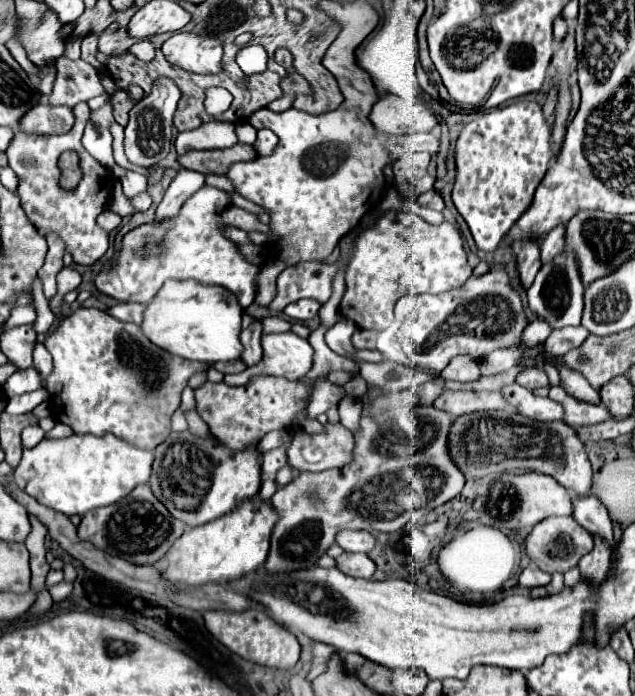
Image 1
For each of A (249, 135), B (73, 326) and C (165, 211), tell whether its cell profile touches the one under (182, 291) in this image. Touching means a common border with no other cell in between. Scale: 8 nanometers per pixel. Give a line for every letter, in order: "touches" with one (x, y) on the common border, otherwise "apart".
A: apart
B: touches (166, 350)
C: apart

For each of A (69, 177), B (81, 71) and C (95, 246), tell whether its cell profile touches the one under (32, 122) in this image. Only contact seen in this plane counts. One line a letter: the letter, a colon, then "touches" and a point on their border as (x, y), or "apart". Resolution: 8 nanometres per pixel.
A: apart
B: touches (59, 104)
C: touches (51, 134)

